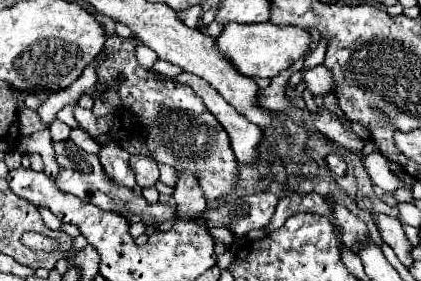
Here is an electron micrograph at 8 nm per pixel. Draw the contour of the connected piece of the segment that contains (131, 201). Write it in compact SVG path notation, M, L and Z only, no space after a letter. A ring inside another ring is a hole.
M71 139L69 141L61 141L61 143L53 143L53 149L55 149L55 161L59 163L59 175L57 175L55 183L57 183L57 187L63 193L71 193L75 197L81 197L83 201L89 201L89 203L97 205L99 209L121 213L131 223L133 221L143 221L145 225L153 225L153 223L163 223L167 219L175 221L177 213L169 205L161 205L161 203L149 205L143 197L135 197L131 189L121 189L121 187L113 185L105 177L105 173L101 169L101 163L99 163L99 157L85 153Z

